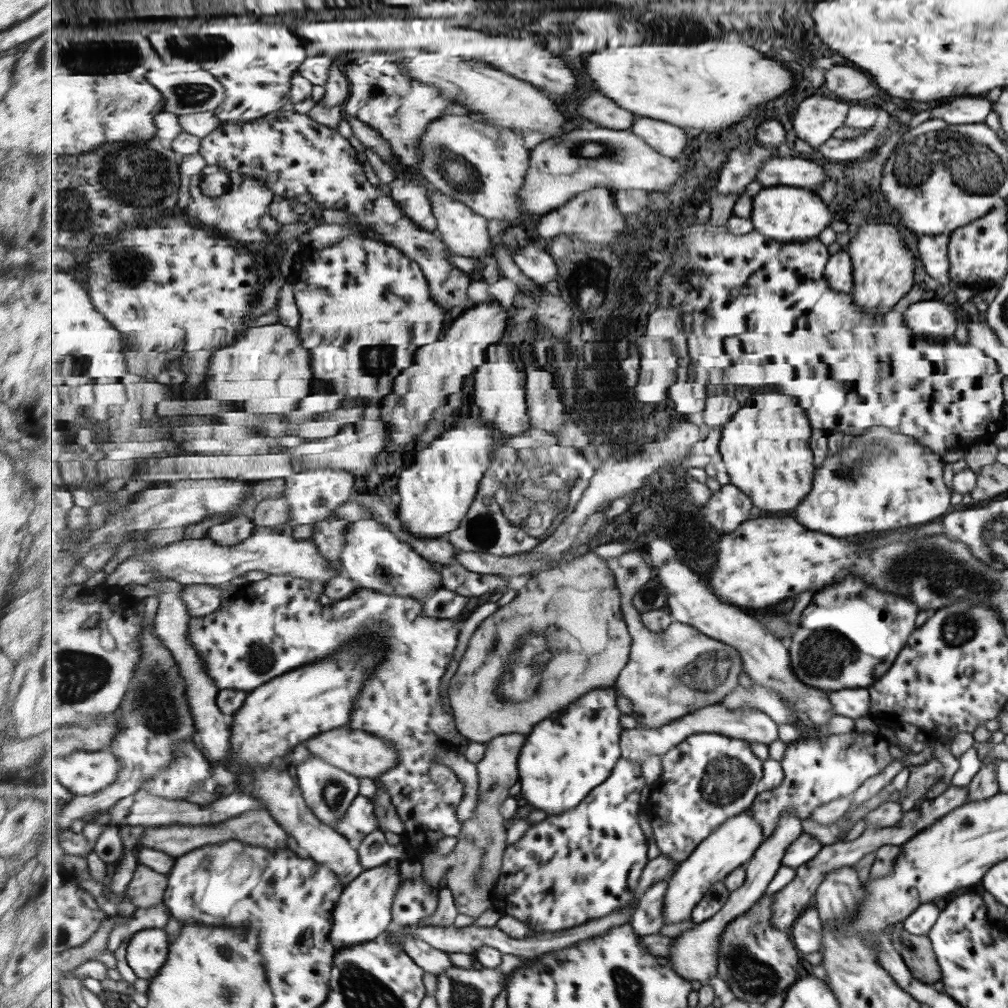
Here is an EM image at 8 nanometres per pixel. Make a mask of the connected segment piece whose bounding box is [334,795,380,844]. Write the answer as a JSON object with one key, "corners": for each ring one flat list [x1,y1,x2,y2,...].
{"corners":[[357,796,334,829,348,840,358,840,361,844,371,832,380,829,375,805,367,796]]}

